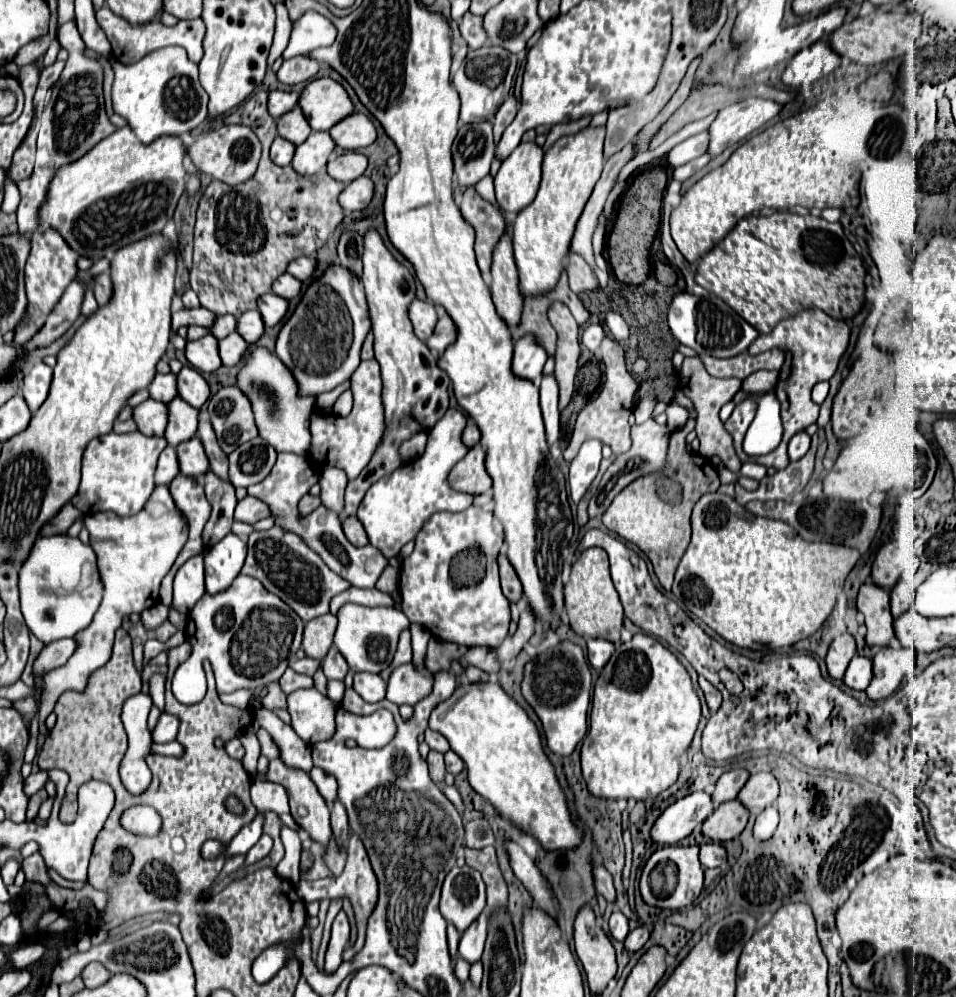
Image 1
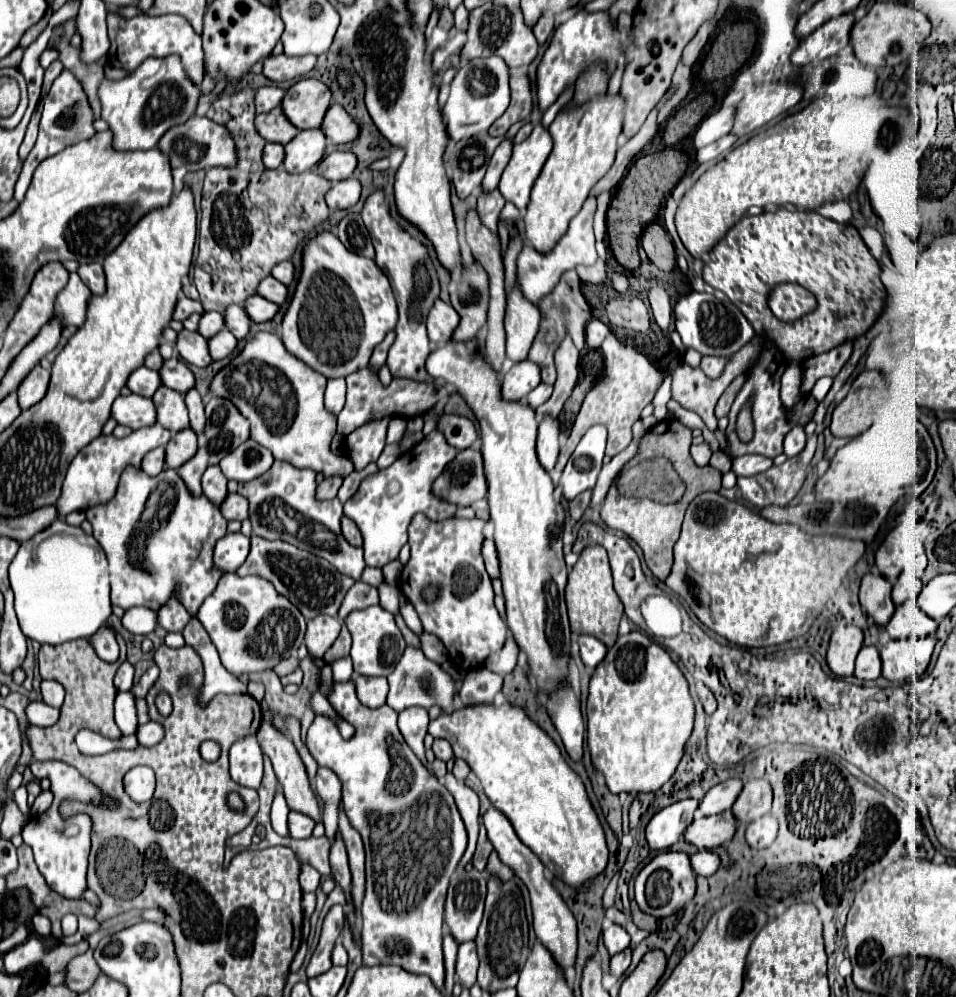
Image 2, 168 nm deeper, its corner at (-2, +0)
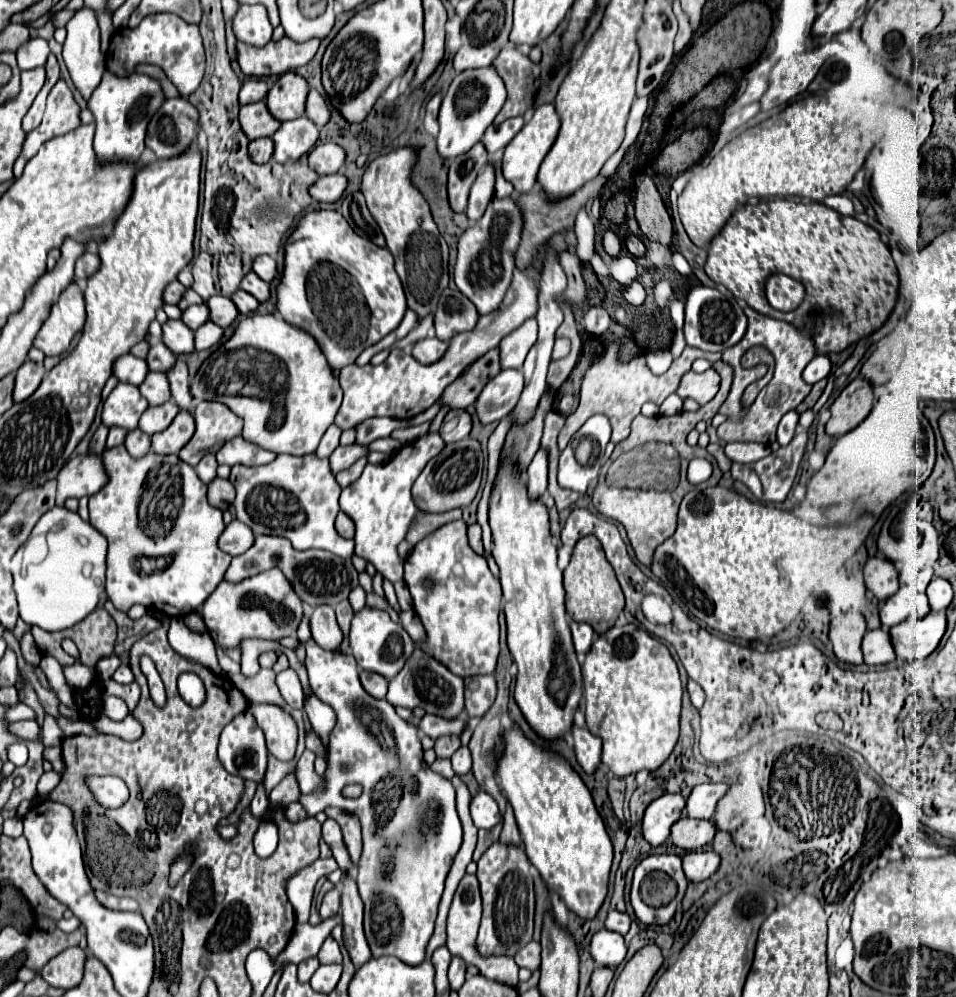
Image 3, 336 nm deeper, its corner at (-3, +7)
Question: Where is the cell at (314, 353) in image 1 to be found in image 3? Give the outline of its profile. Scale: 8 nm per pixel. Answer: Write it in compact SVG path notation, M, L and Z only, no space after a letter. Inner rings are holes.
M337 211L305 213L285 245L283 273L277 285L277 311L287 323L309 331L333 369L351 365L359 353L395 331L407 311L407 299L401 279L393 267L393 255L385 247L377 247L369 239L359 237L353 227Z

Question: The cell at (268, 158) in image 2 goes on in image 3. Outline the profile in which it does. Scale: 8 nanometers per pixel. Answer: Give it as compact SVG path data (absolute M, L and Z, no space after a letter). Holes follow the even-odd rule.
M269 137L263 139L253 139L249 143L249 157L253 163L267 163L273 155L273 141Z

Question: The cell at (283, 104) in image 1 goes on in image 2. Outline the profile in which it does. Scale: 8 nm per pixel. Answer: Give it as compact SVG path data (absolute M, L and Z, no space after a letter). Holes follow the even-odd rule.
M266 86L266 88L258 88L256 90L256 112L258 114L266 114L272 108L280 106L284 98L284 90L282 88L274 88L274 86Z

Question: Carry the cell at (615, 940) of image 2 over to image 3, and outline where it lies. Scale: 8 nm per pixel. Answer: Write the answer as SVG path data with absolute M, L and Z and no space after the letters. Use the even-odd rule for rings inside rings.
M601 929L599 933L593 935L589 943L589 953L599 967L619 967L619 963L625 959L627 945L621 935L609 933L607 929Z

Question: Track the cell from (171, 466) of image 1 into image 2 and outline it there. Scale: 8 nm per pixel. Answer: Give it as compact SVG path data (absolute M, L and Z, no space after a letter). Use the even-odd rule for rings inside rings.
M156 448L156 450L152 450L152 454L146 454L142 470L148 476L158 476L164 470L164 454L166 454L164 448Z

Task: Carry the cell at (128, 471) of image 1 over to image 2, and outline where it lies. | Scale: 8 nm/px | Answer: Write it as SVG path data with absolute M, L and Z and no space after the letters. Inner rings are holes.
M154 424L154 426L136 430L126 438L102 434L96 440L92 440L84 450L80 450L80 454L72 460L72 464L68 468L60 502L56 502L60 516L64 518L74 510L88 510L92 506L110 502L118 490L118 482L120 482L124 468L128 468L128 466L142 468L144 454L148 454L150 450L154 450L158 446L166 446L170 442L170 438L172 438L172 432L164 430L160 424Z

